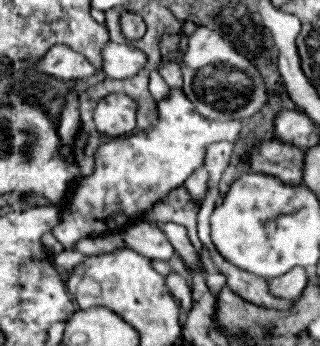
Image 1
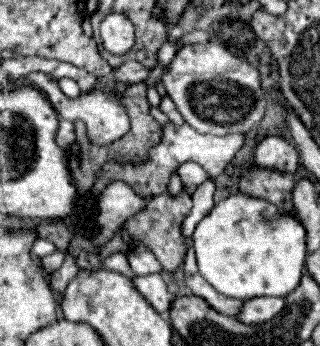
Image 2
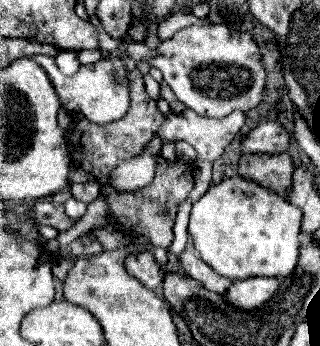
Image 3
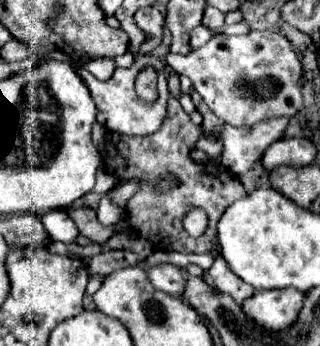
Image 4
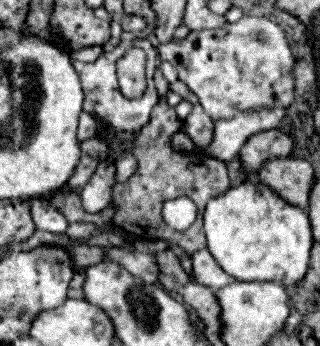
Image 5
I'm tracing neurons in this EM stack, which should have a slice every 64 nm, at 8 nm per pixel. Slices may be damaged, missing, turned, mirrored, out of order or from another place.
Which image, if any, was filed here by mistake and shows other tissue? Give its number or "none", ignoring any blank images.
none

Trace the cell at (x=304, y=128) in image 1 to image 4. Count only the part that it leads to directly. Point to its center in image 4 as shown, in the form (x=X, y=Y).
(x=297, y=152)

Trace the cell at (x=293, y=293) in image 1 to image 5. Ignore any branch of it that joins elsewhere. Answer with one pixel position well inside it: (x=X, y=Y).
(x=251, y=313)

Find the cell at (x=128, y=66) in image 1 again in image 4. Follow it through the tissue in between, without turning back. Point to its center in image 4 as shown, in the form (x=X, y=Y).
(x=254, y=77)

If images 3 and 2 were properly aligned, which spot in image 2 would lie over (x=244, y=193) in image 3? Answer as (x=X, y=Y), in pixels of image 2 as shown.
(x=246, y=213)

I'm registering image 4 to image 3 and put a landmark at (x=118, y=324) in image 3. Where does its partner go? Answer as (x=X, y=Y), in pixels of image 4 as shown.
(x=150, y=335)

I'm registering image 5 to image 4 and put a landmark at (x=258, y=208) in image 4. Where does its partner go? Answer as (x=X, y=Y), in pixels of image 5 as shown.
(x=243, y=199)

